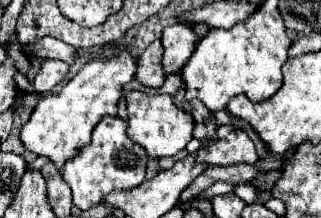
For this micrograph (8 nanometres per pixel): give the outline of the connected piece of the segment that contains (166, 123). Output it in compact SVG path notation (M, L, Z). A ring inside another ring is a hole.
M132 90L125 96L127 112L129 112L129 126L127 136L135 140L139 146L145 148L149 158L163 158L163 156L175 156L179 150L185 148L185 144L193 138L193 120L187 112L179 110L171 95L148 95L141 91Z

